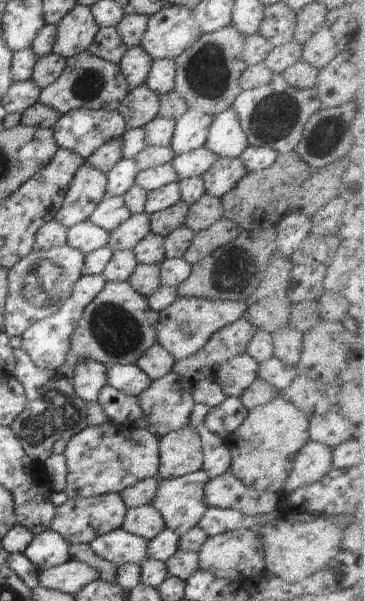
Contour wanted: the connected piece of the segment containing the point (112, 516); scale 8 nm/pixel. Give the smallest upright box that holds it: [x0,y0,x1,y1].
[51,493,127,544]

